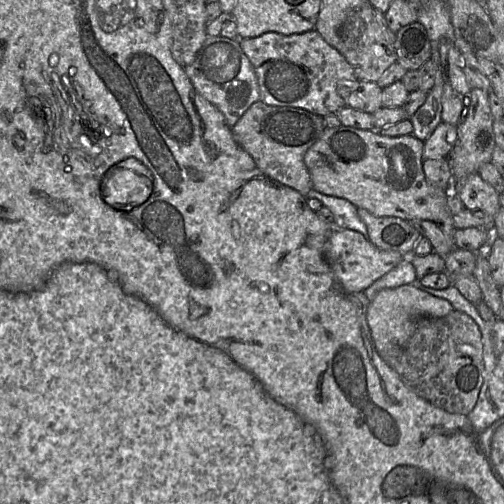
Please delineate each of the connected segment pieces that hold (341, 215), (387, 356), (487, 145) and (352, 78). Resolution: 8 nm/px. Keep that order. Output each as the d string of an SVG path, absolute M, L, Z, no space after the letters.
M310 190L307 198L319 200L334 215L334 227L337 229L350 229L360 232L367 237L368 231L365 223L358 216L358 208L350 201L336 196L326 195L319 191Z
M413 284L384 288L370 302L367 311L367 323L374 348L380 357L393 367L406 343L414 334L420 318L441 318L454 310L447 300L430 295Z
M473 88L466 96L469 101L468 108L464 106L458 128L458 139L448 155L453 185L463 184L466 178L473 173L478 173L479 168L488 162L491 162L493 151L496 147L495 136L493 132L493 117L490 110L488 92Z
M316 30L289 36L269 32L258 37L238 40L256 74L259 100L269 106L301 108L321 117L329 114L338 115L338 112L347 106L349 94L360 82L344 56L330 46Z

